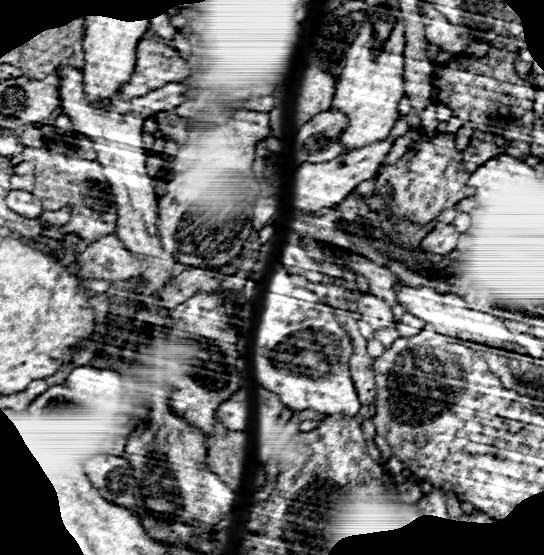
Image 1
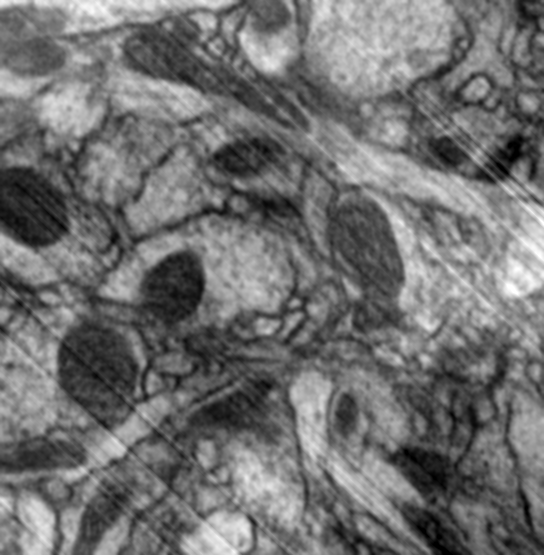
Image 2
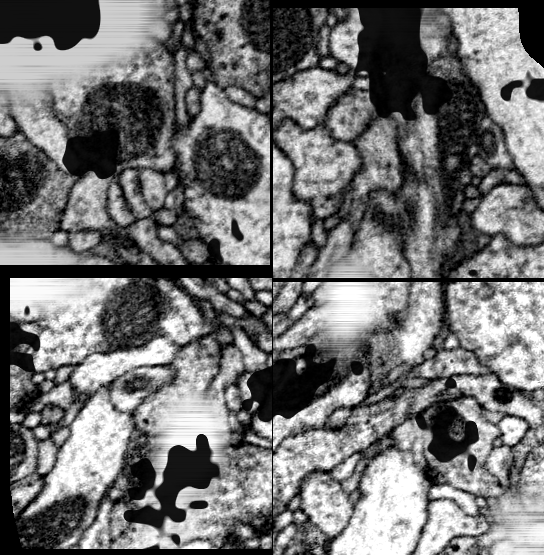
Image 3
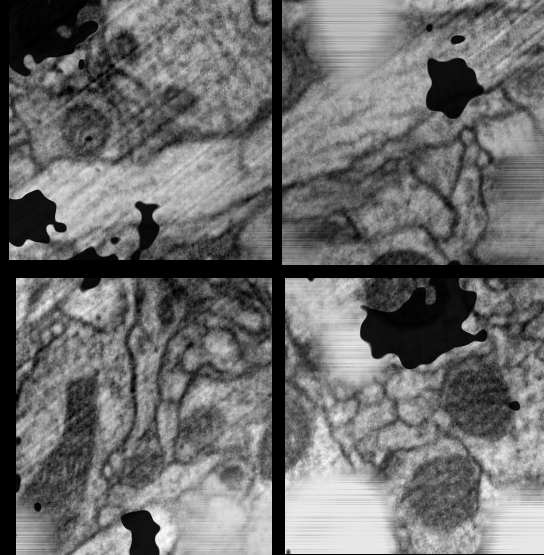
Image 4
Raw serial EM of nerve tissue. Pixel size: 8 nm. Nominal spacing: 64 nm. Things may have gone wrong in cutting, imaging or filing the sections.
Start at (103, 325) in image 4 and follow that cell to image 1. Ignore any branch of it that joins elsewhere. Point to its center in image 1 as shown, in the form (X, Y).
(160, 62)

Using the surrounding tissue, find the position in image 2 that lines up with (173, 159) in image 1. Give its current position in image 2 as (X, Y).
(437, 237)

